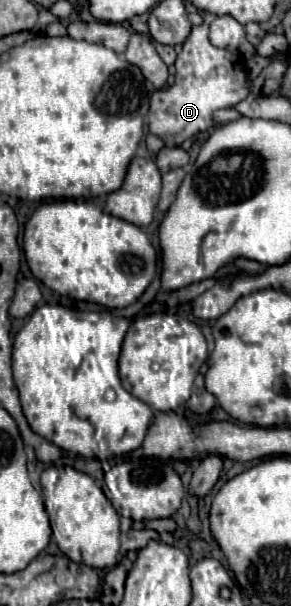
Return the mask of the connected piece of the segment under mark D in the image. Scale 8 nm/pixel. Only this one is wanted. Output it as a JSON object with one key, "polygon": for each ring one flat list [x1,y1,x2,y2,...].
{"polygon":[[209,21,193,27,183,43,183,51,175,61,175,83,167,89,159,89,151,97,149,109,149,131,163,139,165,145,181,145,185,139,207,131,215,125,213,113,223,107,235,107,251,93,247,73,239,57,227,49,217,49,209,41]]}

